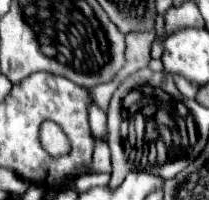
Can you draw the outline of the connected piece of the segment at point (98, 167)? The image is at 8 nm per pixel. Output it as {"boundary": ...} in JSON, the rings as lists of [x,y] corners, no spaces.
{"boundary":[[[94,138],[93,161],[91,166],[87,168],[87,173],[110,173],[111,170],[111,156],[107,143]]]}

